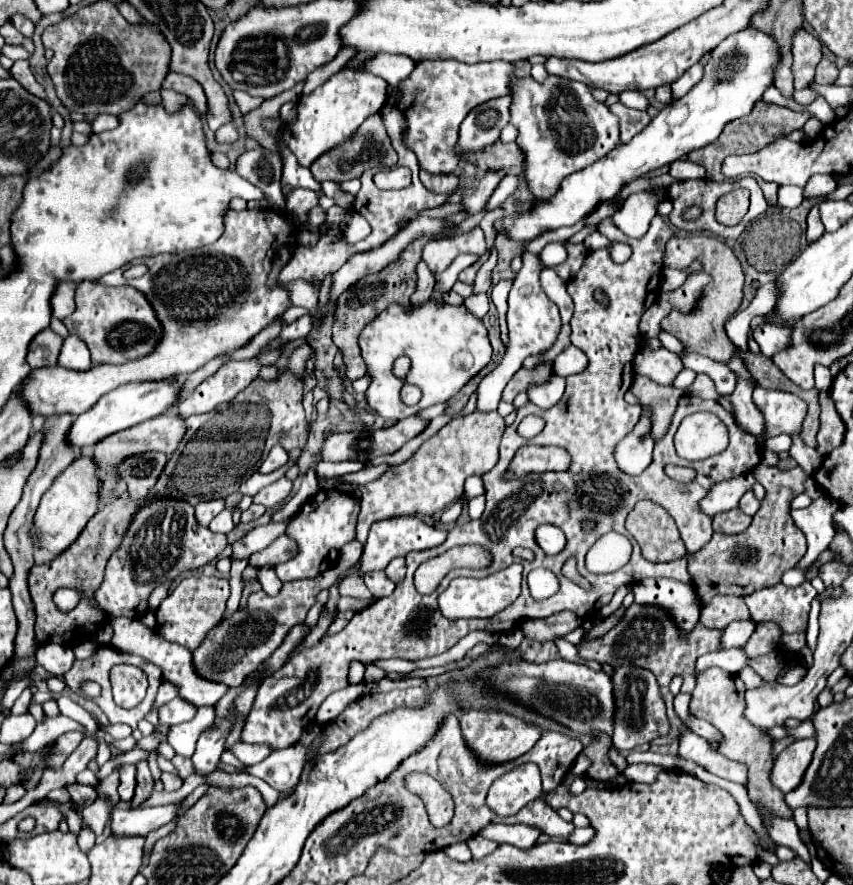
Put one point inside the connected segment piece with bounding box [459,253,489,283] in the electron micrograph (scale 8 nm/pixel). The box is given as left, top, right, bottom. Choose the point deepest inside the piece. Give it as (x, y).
(467, 275)

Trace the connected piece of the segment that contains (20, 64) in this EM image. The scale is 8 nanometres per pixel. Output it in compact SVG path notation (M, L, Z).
M15 61L11 67L11 77L15 81L19 81L31 95L39 97L39 99L47 99L45 97L45 89L35 81L31 69L29 69L29 61Z

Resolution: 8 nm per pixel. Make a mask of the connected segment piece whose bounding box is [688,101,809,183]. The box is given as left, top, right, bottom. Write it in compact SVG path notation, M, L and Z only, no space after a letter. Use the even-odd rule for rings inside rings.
M757 103L753 107L753 111L745 117L745 119L739 119L739 121L733 121L725 127L725 131L721 133L721 137L717 139L717 143L711 143L709 147L701 147L688 154L688 160L701 163L705 169L707 169L707 179L711 181L723 181L723 175L721 175L721 161L729 155L741 155L741 153L753 153L753 151L759 151L763 147L767 147L769 143L781 139L781 137L787 137L789 133L801 129L805 125L805 121L809 119L807 113L795 113L791 109L785 109L785 107L779 107L779 105L771 105L771 103ZM779 113L779 119L777 117ZM785 115L787 115L787 121L785 121Z

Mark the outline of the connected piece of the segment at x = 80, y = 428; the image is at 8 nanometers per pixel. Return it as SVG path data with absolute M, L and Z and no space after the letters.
M169 377L161 381L135 381L113 389L111 393L103 395L103 399L97 401L89 411L75 417L73 427L69 431L69 443L73 443L73 447L77 449L93 447L93 443L97 443L97 439L103 439L105 435L113 435L121 429L129 429L137 423L143 423L145 419L153 419L167 413L171 407L177 405L183 381L185 377Z

